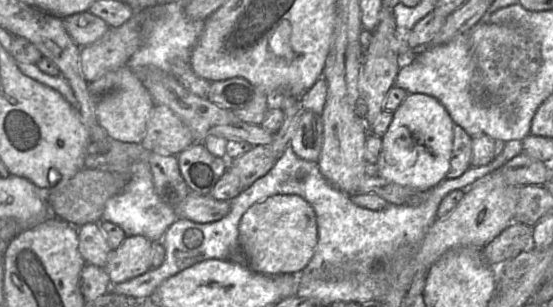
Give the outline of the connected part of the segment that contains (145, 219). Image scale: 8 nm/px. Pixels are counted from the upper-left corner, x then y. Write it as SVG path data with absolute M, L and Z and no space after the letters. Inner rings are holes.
M148 161L141 184L137 187L135 183L128 183L122 193L107 201L102 215L102 221L112 222L120 226L126 236L142 235L153 242L161 242L168 227L178 218L175 210L165 204L157 194Z

